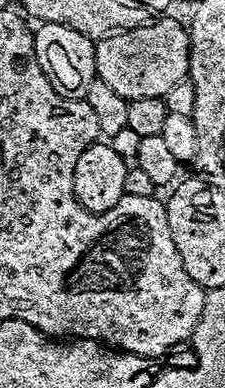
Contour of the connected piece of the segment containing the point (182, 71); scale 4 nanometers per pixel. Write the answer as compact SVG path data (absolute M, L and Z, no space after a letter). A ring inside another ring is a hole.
M163 16L160 20L138 24L135 28L116 30L103 37L95 44L95 74L97 79L105 82L112 90L117 90L121 98L128 102L137 98L166 97L177 82L188 79L191 70L191 34L179 20Z

